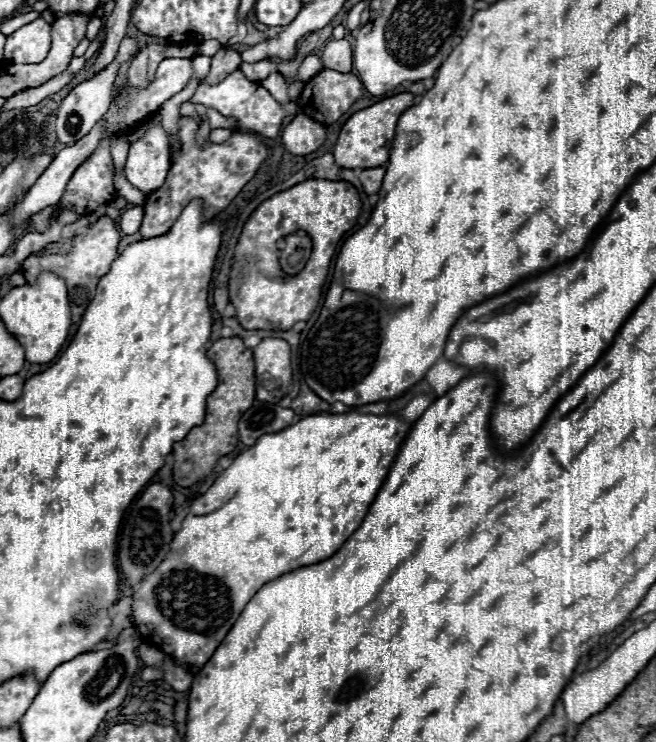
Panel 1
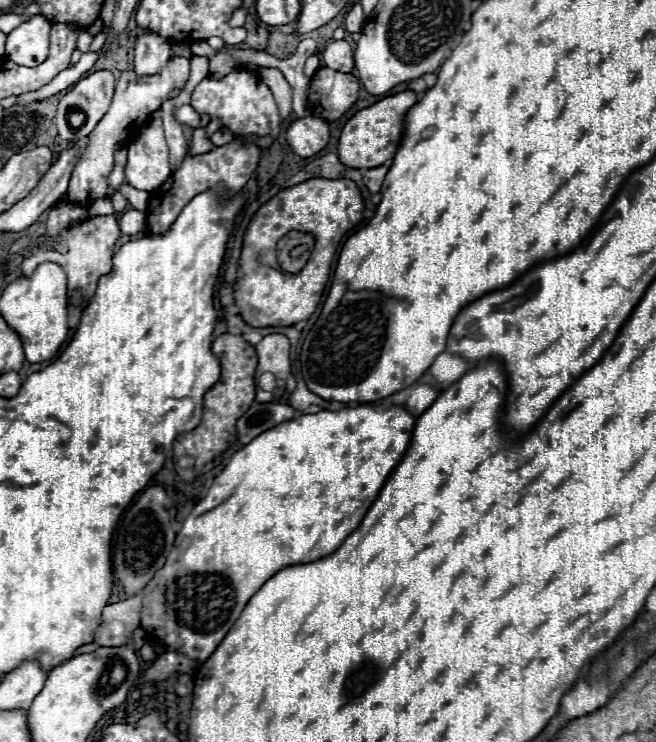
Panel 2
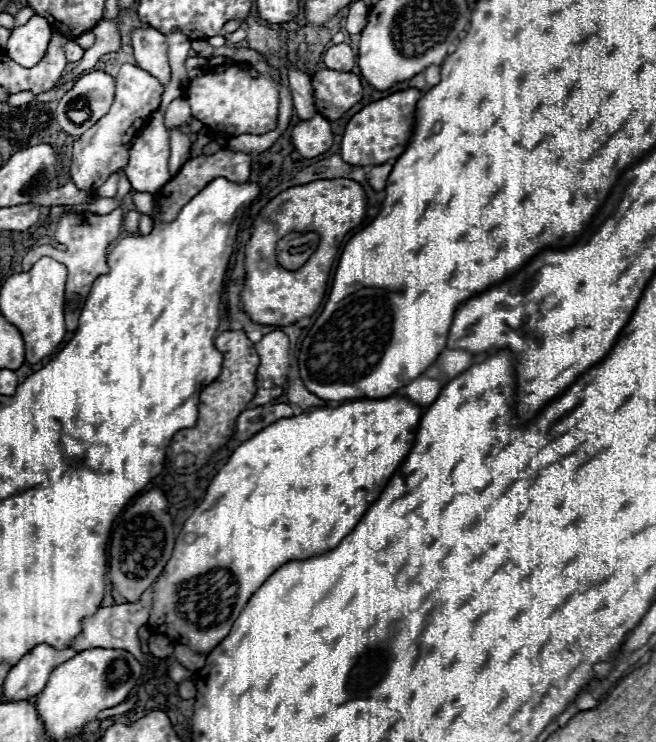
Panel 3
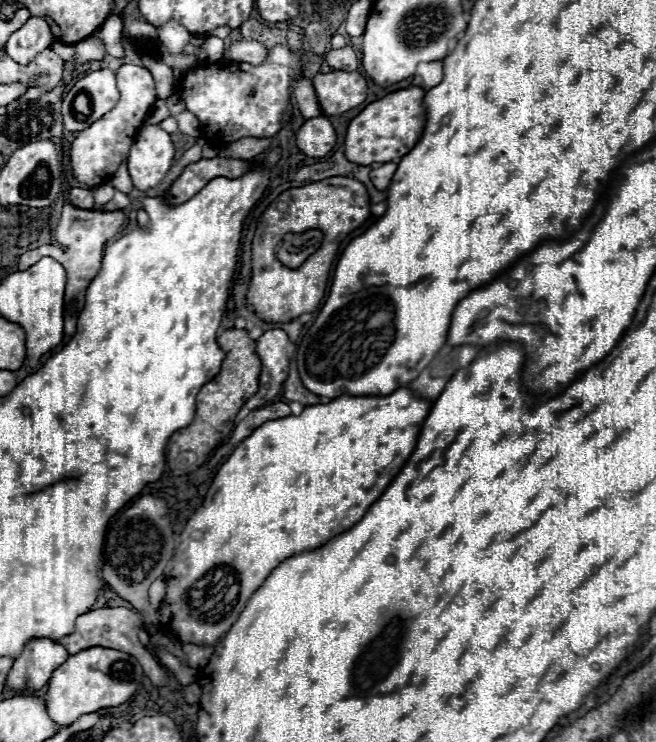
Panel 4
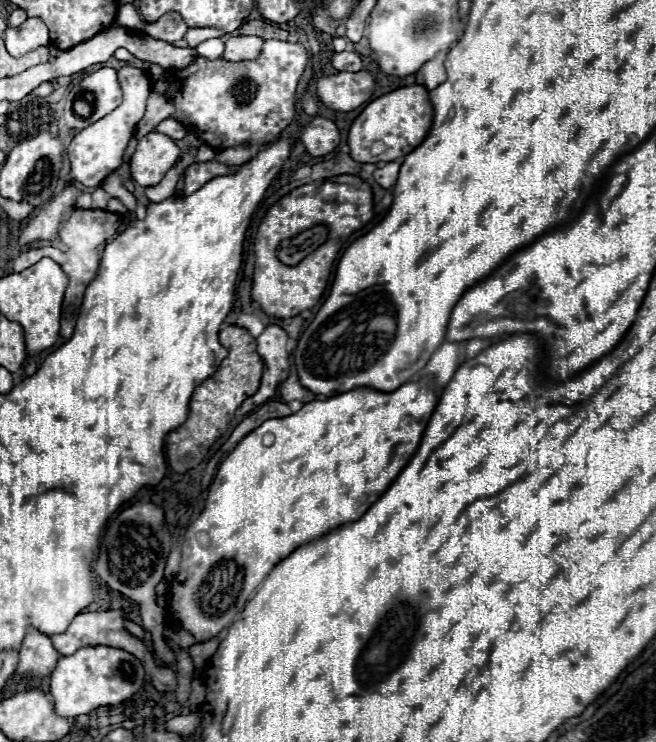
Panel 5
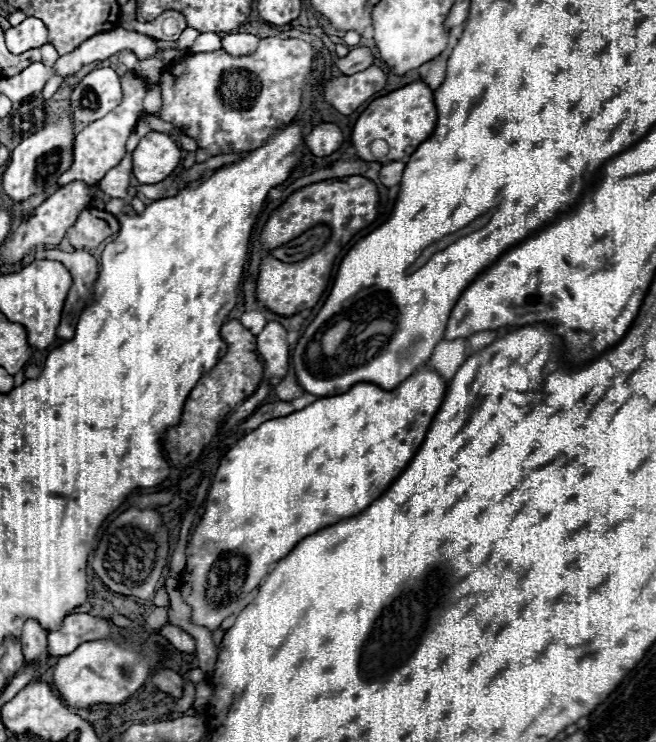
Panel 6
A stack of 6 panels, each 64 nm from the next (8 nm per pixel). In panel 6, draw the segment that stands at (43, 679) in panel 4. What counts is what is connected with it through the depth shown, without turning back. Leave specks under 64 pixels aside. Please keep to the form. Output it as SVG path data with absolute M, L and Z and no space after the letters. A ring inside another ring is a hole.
M30 618L24 622L20 642L22 642L26 664L30 664L30 662L44 664L50 658L46 652L46 636L48 636L48 632L40 626L38 620Z

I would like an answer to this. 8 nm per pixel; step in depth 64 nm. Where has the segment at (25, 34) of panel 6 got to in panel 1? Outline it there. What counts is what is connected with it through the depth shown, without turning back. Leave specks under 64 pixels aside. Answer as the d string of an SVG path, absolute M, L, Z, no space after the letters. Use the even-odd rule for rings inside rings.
M36 18L8 36L4 58L12 64L36 64L46 58L48 50L50 24L44 18Z

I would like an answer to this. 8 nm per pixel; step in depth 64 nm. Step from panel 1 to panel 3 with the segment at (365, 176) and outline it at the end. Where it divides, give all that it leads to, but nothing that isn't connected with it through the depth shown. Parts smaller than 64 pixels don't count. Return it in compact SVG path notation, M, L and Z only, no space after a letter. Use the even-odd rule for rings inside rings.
M386 162L386 164L374 166L374 168L366 174L366 178L368 178L368 182L370 182L370 186L372 186L374 190L384 190L386 180L388 180L388 176L390 176L390 172L392 172L392 166L394 166L394 162Z

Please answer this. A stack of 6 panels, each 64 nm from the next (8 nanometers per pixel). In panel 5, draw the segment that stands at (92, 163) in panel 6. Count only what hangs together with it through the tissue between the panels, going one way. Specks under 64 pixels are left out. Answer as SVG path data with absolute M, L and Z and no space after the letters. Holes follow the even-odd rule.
M134 66L122 68L118 72L118 80L124 92L122 104L110 114L106 114L102 120L96 120L88 128L80 130L68 146L68 158L70 158L68 178L80 180L84 186L98 186L112 170L116 170L122 164L128 140L134 136L136 124L142 120L146 110L146 100L152 92L152 80L140 68L134 68Z

